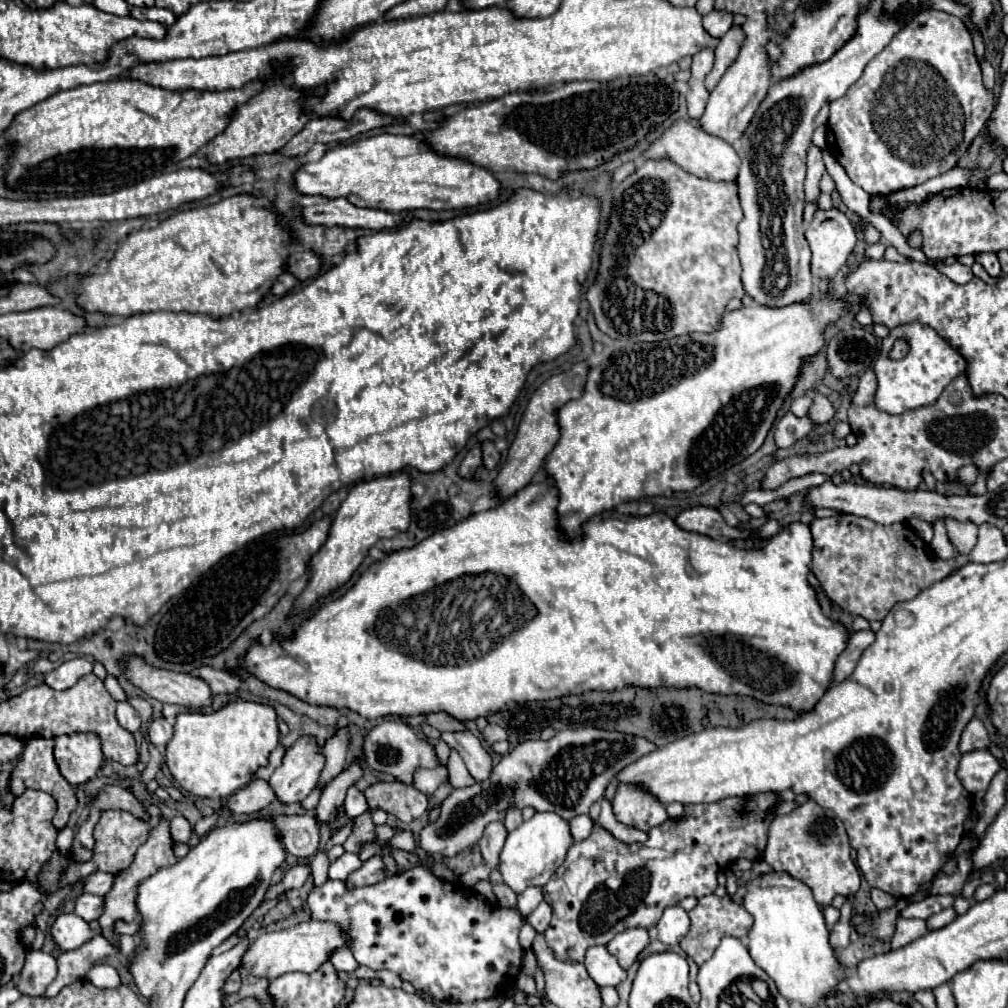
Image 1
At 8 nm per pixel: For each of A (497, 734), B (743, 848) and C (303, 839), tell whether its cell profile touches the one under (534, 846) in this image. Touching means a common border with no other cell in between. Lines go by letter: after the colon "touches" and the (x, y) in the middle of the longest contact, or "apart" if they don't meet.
A: apart
B: touches (559, 866)
C: apart

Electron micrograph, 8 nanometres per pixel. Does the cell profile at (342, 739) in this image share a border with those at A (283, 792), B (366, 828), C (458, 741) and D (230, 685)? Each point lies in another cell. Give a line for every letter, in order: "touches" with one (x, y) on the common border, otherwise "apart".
A: touches (320, 773)
B: apart
C: apart
D: apart

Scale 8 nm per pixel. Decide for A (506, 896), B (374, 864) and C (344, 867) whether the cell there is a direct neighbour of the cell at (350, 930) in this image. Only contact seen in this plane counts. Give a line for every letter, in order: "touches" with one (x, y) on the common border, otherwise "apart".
A: touches (504, 908)
B: touches (365, 884)
C: touches (336, 879)

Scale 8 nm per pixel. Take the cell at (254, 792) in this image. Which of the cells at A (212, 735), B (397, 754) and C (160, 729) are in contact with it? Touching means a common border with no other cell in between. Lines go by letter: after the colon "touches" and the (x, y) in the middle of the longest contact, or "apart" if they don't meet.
A: touches (239, 788)
B: apart
C: apart

